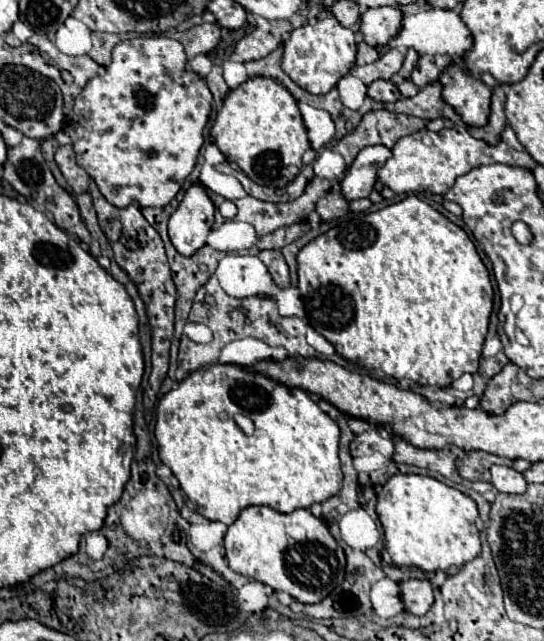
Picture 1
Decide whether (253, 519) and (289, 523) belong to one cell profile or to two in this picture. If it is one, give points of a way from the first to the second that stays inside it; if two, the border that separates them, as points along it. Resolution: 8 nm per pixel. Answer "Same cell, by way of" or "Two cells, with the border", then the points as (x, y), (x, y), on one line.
Same cell, by way of (279, 523)

